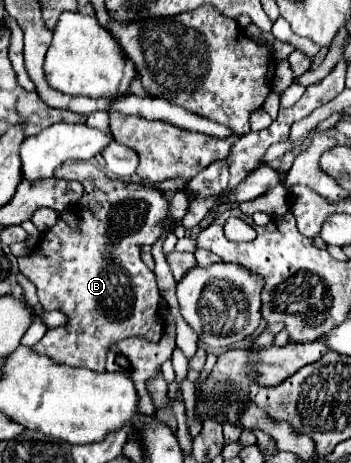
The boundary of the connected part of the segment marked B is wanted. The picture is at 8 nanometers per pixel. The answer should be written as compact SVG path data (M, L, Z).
M68 162L62 164L56 174L64 180L80 180L84 184L84 196L80 200L82 214L80 230L74 232L62 218L44 234L44 240L32 250L28 258L18 258L20 272L36 286L38 302L44 310L62 310L70 316L68 326L48 330L46 336L32 346L36 354L52 358L56 364L66 366L82 366L94 372L104 370L106 356L114 344L128 336L142 336L150 342L158 342L162 338L162 318L158 314L160 292L156 286L156 278L152 270L144 266L140 260L140 246L154 244L164 234L164 220L168 220L170 230L174 230L176 220L170 216L170 202L164 192L150 184L136 184L118 178L110 178L92 162Z

